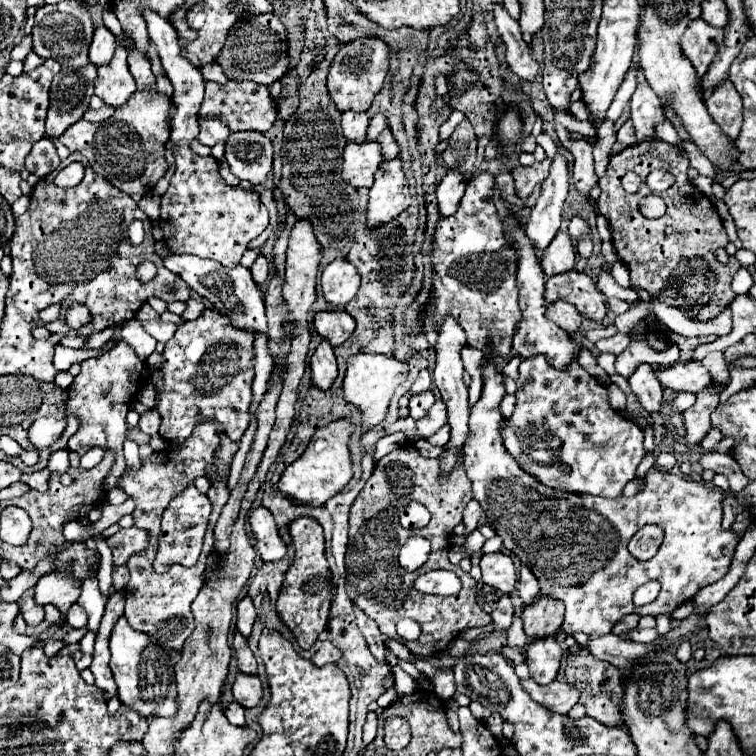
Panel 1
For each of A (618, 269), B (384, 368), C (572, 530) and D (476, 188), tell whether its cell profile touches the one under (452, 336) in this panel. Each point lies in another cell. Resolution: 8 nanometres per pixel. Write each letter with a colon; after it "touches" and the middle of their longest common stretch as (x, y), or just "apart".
A: apart
B: apart
C: touches (467, 432)
D: touches (457, 323)

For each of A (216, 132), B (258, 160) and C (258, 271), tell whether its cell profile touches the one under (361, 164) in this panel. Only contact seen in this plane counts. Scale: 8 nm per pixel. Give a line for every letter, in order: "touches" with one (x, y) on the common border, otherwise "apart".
A: apart
B: apart
C: apart

